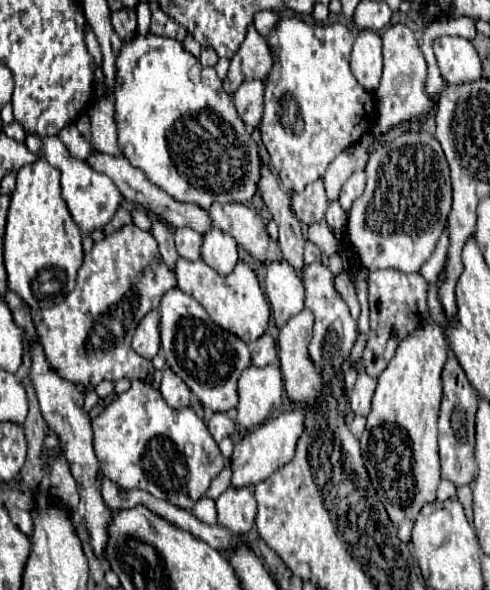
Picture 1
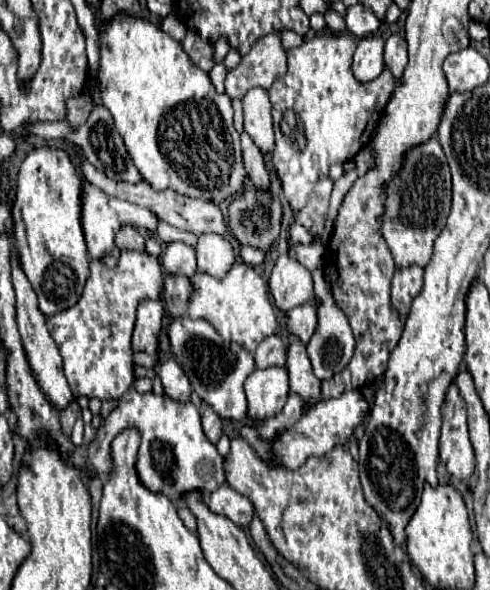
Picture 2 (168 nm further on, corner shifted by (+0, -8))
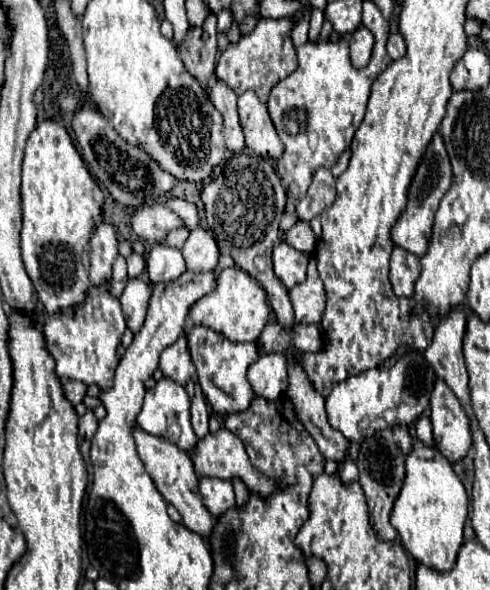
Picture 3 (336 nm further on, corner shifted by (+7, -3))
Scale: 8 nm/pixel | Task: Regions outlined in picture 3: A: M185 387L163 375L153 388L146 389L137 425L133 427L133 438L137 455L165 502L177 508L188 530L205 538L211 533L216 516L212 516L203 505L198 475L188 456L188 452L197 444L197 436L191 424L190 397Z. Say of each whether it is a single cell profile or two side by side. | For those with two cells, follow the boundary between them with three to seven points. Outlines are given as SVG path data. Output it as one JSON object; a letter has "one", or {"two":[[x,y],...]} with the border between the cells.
{"A":{"two":[[137,425],[148,433],[160,435],[168,439],[187,452]]}}

